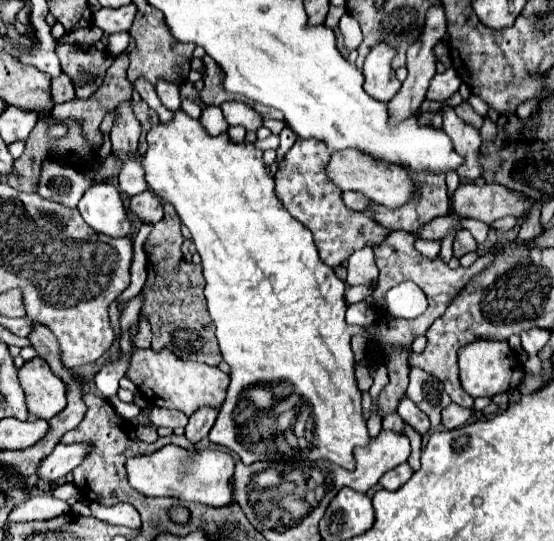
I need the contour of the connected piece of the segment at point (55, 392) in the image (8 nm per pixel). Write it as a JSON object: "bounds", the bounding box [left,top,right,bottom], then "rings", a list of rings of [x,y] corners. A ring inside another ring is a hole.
{"bounds":[18,356,66,420],"rings":[[[40,356],[18,370],[18,380],[26,396],[30,416],[50,420],[66,406],[66,384]]]}

